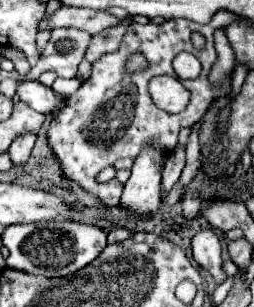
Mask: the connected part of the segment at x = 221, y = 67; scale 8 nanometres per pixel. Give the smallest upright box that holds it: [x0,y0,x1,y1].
[208,29,236,87]

